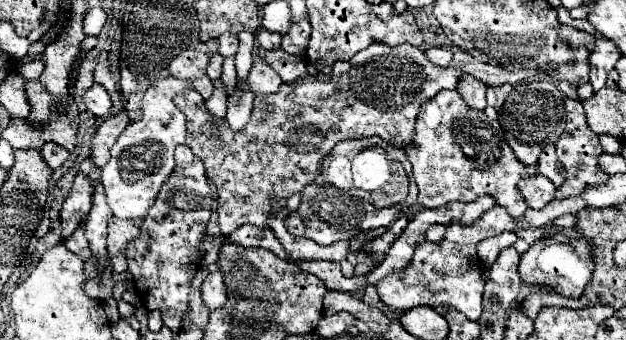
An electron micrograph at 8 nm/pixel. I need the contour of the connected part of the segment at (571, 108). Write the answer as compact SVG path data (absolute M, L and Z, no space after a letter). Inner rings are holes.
M566 99L566 129L556 143L556 151L558 151L558 159L566 167L566 181L558 187L556 199L580 195L580 191L584 191L584 187L598 187L600 183L608 181L608 175L600 169L600 163L598 163L598 157L604 151L600 147L598 135L592 133L592 129L586 123L586 113L584 113L584 107L580 101Z

